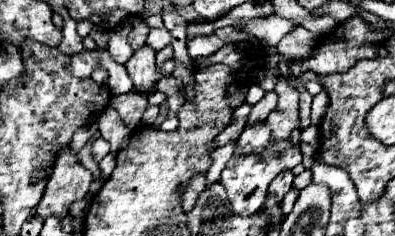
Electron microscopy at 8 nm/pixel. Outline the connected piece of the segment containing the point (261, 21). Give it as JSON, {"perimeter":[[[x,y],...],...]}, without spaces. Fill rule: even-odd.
{"perimeter":[[[270,16],[270,18],[252,18],[252,20],[238,20],[238,22],[232,22],[234,26],[238,26],[238,28],[242,28],[242,30],[246,30],[246,32],[250,32],[250,34],[254,34],[254,36],[258,36],[264,44],[268,44],[268,46],[276,46],[282,38],[284,38],[284,34],[288,34],[290,30],[292,30],[292,26],[294,26],[294,22],[290,22],[290,20],[284,20],[284,18],[280,18],[280,16]]]}

